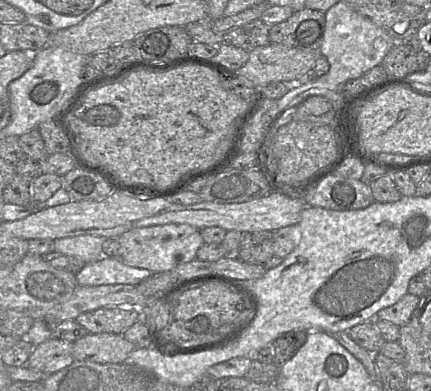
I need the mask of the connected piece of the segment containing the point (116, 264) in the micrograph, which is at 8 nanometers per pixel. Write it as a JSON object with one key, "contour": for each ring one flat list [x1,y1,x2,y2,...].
{"contour":[[103,256,97,261,86,263,76,273,81,286,99,286,115,284,137,285,154,272,124,264,119,258]]}

